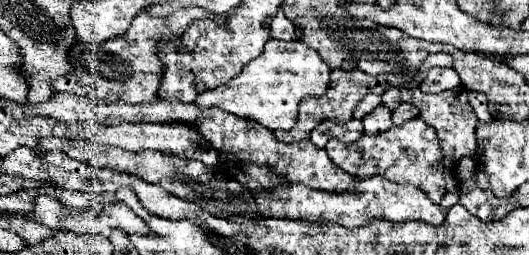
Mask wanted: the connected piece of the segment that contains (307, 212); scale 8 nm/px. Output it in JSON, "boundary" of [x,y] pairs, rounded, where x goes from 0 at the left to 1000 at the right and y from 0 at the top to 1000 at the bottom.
{"boundary":[[[720,690],[705,698],[675,698],[675,737],[667,753],[633,761],[633,753],[607,753],[592,745],[569,722],[539,729],[531,753],[482,753],[482,784],[490,808],[490,831],[501,855],[543,855],[543,863],[577,863],[577,871],[633,871],[652,894],[675,894],[690,886],[701,863],[735,863],[735,871],[769,871],[769,863],[796,863],[811,871],[819,886],[837,878],[845,824],[837,824],[830,800],[815,792],[803,753],[777,722],[747,722]]]}

